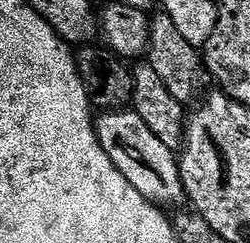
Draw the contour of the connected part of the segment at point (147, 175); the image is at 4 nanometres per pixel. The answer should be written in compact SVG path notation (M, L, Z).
M133 108L114 109L111 113L106 113L102 118L97 118L96 128L98 130L98 141L104 147L108 159L144 195L144 199L153 201L159 207L174 205L178 200L183 200L182 176L178 174L179 158L175 150L164 147L152 131L140 119L140 115L135 113Z

